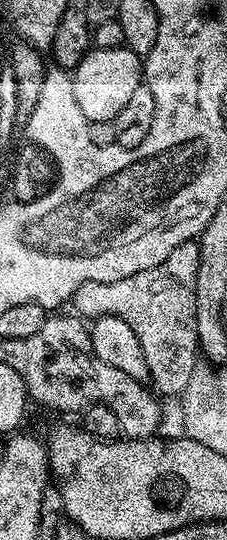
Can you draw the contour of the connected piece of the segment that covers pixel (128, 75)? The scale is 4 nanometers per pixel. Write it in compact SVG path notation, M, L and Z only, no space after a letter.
M125 45L104 51L91 49L74 64L71 80L77 105L81 105L81 113L88 124L110 124L117 113L125 109L129 96L144 82L143 59Z

